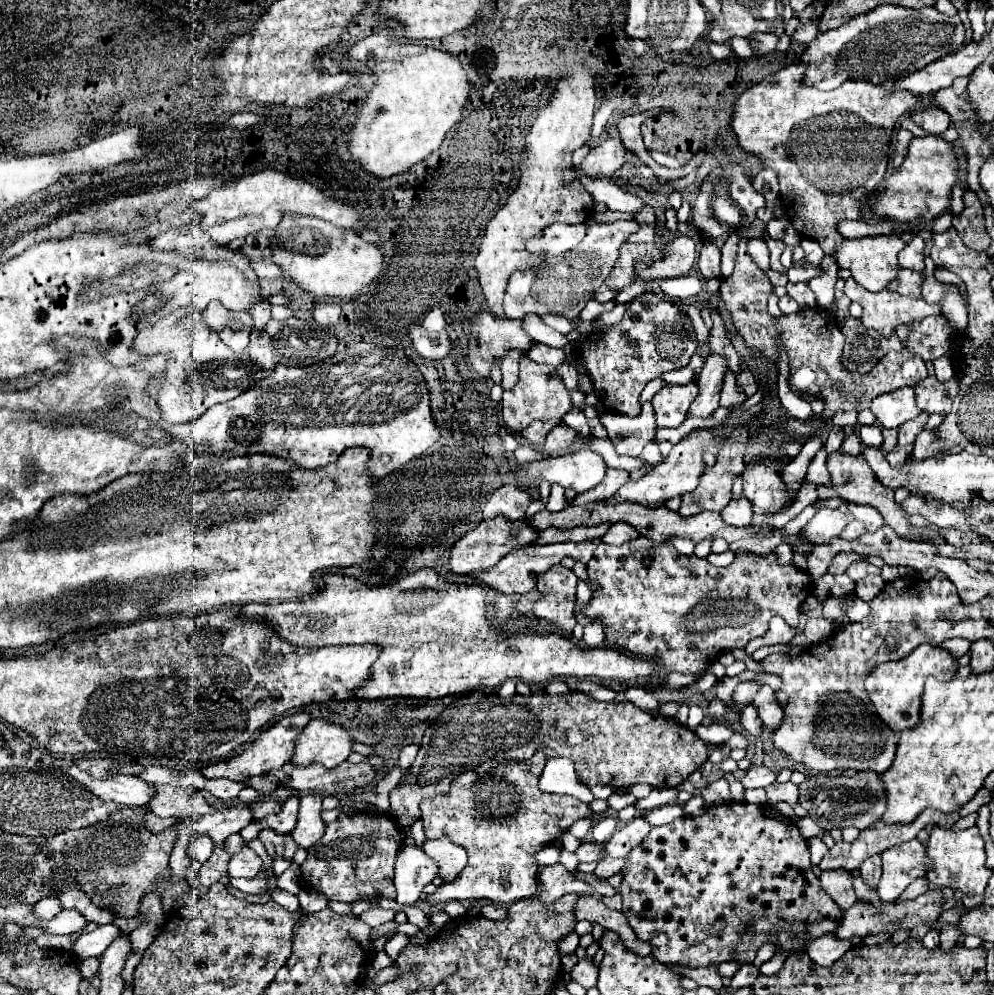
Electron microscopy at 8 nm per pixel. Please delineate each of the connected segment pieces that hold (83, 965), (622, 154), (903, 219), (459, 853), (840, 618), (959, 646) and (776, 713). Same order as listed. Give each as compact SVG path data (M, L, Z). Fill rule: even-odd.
M92 957L92 959L80 961L80 973L82 973L82 977L92 977L98 971L98 965L100 965L100 957Z
M618 137L606 139L590 149L588 157L582 163L582 169L590 177L612 177L626 163L626 153L628 149Z
M936 135L914 137L900 169L888 177L886 187L868 201L868 209L876 219L892 219L900 223L930 223L950 209L952 187L958 179L958 157L954 145Z
M438 839L438 841L426 841L422 845L422 851L436 859L440 865L438 877L442 877L446 883L454 881L458 873L466 867L466 851L460 845L454 845L448 839Z
M830 598L826 600L825 604L823 603L823 616L830 619L837 618L838 626L846 625L850 621L842 611L843 601L842 598Z
M950 639L950 641L944 641L942 643L942 647L946 647L956 659L960 659L964 653L968 653L968 649L970 649L970 641L966 641L966 639Z
M764 685L758 693L756 693L756 699L754 699L754 705L758 709L758 717L762 719L762 723L768 727L768 729L778 729L778 723L782 723L782 707L778 705L778 699L774 695L774 691Z

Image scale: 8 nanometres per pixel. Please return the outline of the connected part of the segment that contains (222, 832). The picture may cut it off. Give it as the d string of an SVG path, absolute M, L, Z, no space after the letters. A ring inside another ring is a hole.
M236 805L230 809L220 809L208 815L202 815L194 825L198 835L212 835L214 843L222 843L232 833L238 833L244 825L252 821L250 805Z

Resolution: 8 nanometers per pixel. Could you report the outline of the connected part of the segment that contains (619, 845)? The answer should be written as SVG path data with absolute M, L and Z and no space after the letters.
M636 817L630 823L618 827L612 835L612 839L604 845L608 857L624 857L630 853L630 849L642 845L646 835L650 833L652 825L644 817Z

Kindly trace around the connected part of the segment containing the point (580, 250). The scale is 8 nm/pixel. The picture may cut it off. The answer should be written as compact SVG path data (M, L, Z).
M588 221L588 233L584 241L564 253L562 257L554 257L546 261L542 267L532 269L528 273L514 273L506 297L503 299L503 310L508 319L522 319L530 313L536 315L561 315L566 319L576 319L584 305L594 297L590 287L596 287L596 281L604 281L614 269L620 253L620 245L638 231L638 223L634 221L616 221L616 223L594 223Z

